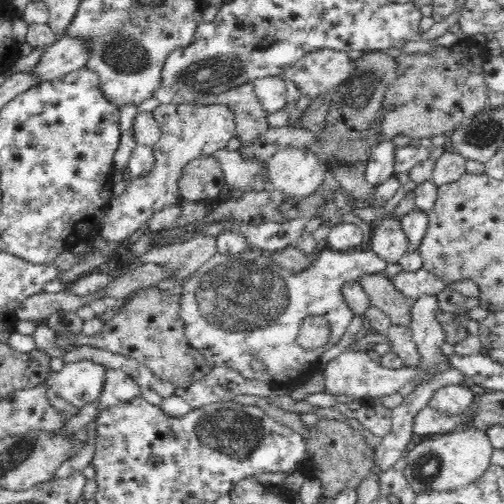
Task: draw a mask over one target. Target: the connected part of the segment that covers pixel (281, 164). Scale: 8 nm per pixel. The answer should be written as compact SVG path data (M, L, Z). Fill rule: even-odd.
M307 147L288 148L276 152L267 163L267 188L274 189L292 199L312 197L316 190L320 189L324 182L325 166L320 164L318 157L312 154Z

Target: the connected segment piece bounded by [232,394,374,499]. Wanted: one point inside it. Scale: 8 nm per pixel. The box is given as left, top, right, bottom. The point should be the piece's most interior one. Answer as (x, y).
(337, 455)

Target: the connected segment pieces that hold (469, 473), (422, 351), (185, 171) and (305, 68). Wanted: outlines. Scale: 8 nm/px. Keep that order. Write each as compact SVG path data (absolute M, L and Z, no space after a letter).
M469 425L461 432L449 432L431 436L428 440L414 445L406 454L406 466L402 471L410 487L415 491L454 490L460 486L468 486L475 478L480 478L491 465L494 445L485 430Z
M419 296L411 306L409 326L413 332L413 340L416 343L416 351L420 355L420 362L415 364L416 386L426 383L426 380L434 378L434 375L446 370L452 370L449 357L442 352L442 344L445 342L444 329L438 324L434 311L437 306L435 296Z
M211 156L188 162L182 169L177 188L181 200L199 203L206 200L219 201L227 191L220 163Z
M324 47L308 51L284 69L280 76L295 82L301 94L310 100L321 97L347 79L354 70L353 59L347 51Z

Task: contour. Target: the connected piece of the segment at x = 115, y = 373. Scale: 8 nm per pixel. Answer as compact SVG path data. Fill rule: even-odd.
M106 368L106 382L104 382L103 395L99 397L98 412L111 406L127 403L141 394L141 388L121 370Z

